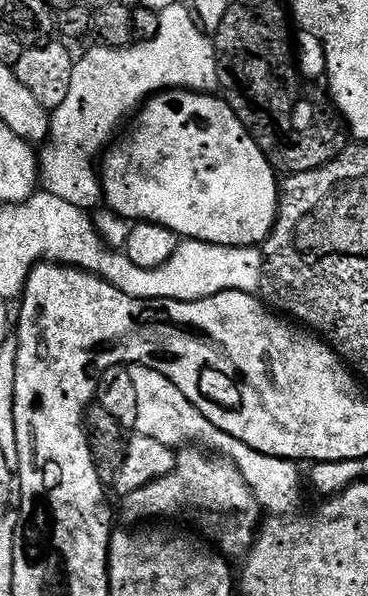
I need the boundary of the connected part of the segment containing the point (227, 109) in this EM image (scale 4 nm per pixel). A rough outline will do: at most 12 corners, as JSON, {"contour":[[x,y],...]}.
{"contour":[[167,89],[100,165],[105,204],[258,247],[279,174],[221,96]]}

